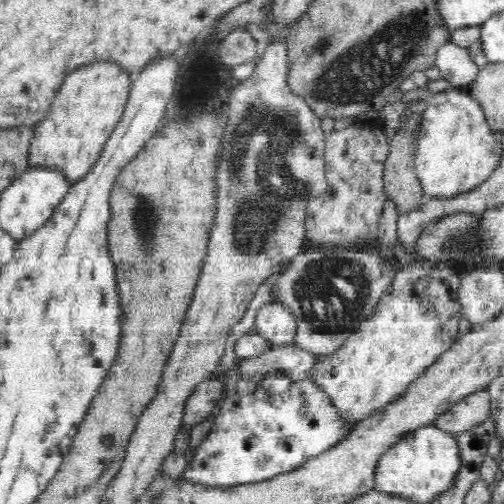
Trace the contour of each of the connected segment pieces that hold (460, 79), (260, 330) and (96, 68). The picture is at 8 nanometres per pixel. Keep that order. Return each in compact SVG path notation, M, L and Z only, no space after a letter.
M451 41L442 44L435 57L441 78L448 80L456 88L466 88L476 80L479 67L472 61L467 47L459 47Z
M269 303L257 310L253 331L270 341L272 346L294 345L296 320L282 303Z
M94 62L94 66L82 66L82 70L68 74L48 114L34 127L29 166L58 169L68 181L79 181L98 160L105 142L123 117L130 83L130 74L112 62Z

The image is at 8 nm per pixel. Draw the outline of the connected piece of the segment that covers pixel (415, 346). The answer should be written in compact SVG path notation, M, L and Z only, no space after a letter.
M429 260L408 263L406 267L400 267L400 271L395 274L393 284L385 291L385 296L381 298L377 309L374 313L361 323L357 331L350 335L348 340L338 348L335 352L327 355L318 355L314 368L310 370L310 379L315 382L321 390L326 392L327 397L332 402L335 409L339 412L339 417L347 422L347 425L354 426L358 421L364 421L397 400L402 393L408 390L408 387L426 372L426 368L435 362L446 350L450 350L450 346L454 344L454 340L458 338L458 324L462 320L461 308L459 303L458 288L460 286L460 276L450 270L450 266L440 266L438 263L431 263Z

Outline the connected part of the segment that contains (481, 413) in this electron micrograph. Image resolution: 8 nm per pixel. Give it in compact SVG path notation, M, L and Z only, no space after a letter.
M487 389L469 394L462 401L454 403L432 424L454 435L471 430L490 417L490 400Z

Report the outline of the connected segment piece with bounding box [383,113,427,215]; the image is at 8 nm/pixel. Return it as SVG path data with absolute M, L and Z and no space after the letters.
M414 113L414 116L408 120L408 124L396 132L392 146L388 146L385 170L383 171L383 190L385 199L391 200L396 205L399 215L419 210L427 199L426 194L422 192L422 185L419 184L415 171L416 142L414 142L414 134L416 134L418 122L420 122L420 116L418 113Z

